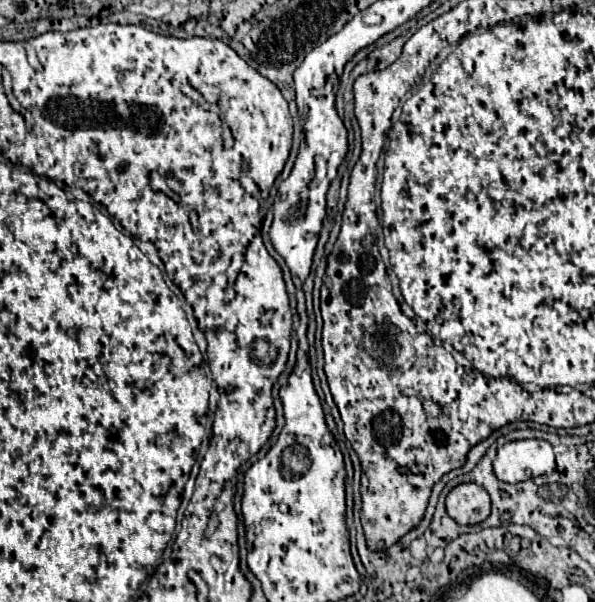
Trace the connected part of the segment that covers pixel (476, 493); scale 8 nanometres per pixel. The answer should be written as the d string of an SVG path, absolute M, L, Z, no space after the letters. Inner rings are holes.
M474 482L460 484L450 490L446 498L446 510L448 516L458 524L474 526L490 516L490 496L482 486Z

